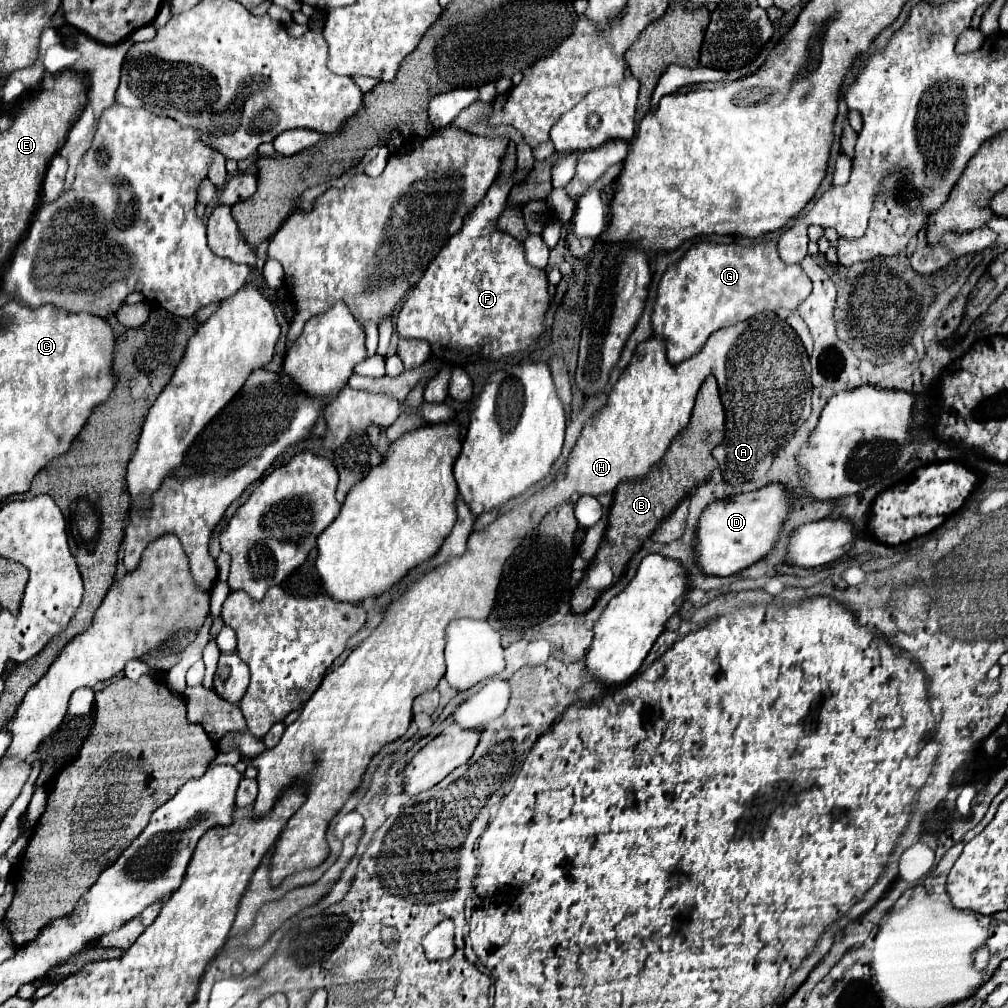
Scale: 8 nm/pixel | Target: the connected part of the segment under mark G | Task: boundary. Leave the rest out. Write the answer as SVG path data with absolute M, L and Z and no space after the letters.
M773 240L755 246L699 242L673 266L659 282L653 302L653 336L663 338L669 364L677 366L689 360L721 328L749 320L763 310L797 308L811 292L811 280L799 264L785 264L777 254Z

